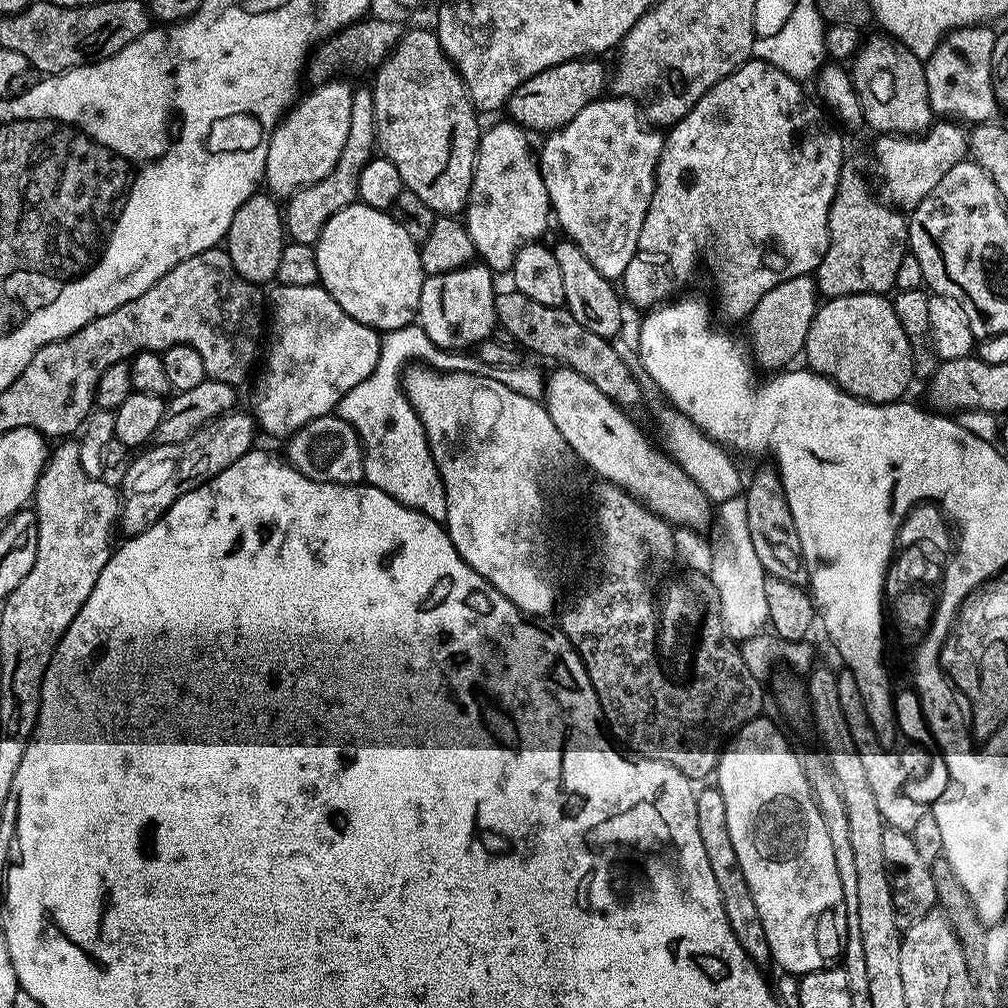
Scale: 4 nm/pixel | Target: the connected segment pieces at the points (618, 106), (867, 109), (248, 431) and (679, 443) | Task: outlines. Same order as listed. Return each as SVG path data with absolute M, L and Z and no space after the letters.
M615 94L590 102L579 114L574 114L566 126L547 133L544 149L539 149L538 163L544 176L548 200L552 204L552 216L560 223L567 239L572 240L594 262L594 270L606 279L616 282L623 277L630 258L634 258L638 238L642 234L642 222L650 198L656 189L656 167L662 154L665 133L649 124L635 100Z
M887 34L863 41L850 61L850 75L862 106L865 125L876 134L911 136L932 127L934 113L927 97L925 61L917 58L901 41Z
M240 411L224 413L193 434L191 440L181 444L156 444L149 447L144 450L149 452L141 451L141 456L136 461L133 459L123 469L119 527L124 528L125 537L131 538L139 532L145 532L179 496L193 492L199 484L214 479L222 470L226 470L226 466L238 462L238 458L253 451L255 444L252 443L258 437L258 425L247 411Z
M664 406L664 409L659 412L658 424L668 436L671 457L694 484L702 490L709 503L719 506L722 502L741 495L744 488L744 477L742 478L727 452L720 447L722 445L709 439L688 416L682 415L670 406Z

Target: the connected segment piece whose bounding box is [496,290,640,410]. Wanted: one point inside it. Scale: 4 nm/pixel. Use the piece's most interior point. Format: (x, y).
(552, 332)

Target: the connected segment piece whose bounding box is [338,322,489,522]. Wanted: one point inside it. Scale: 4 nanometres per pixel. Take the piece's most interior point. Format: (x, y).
(397, 458)

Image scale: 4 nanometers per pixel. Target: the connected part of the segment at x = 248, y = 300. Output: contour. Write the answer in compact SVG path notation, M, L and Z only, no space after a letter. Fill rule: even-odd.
M217 246L174 265L164 277L154 282L154 286L150 286L150 290L146 290L144 300L156 308L156 344L161 344L164 349L172 344L190 346L202 354L207 379L240 386L248 375L253 375L252 363L262 352L260 335L266 332L266 296L260 292L263 292L261 285L243 280L238 270L234 270L234 262L230 262L227 251Z

